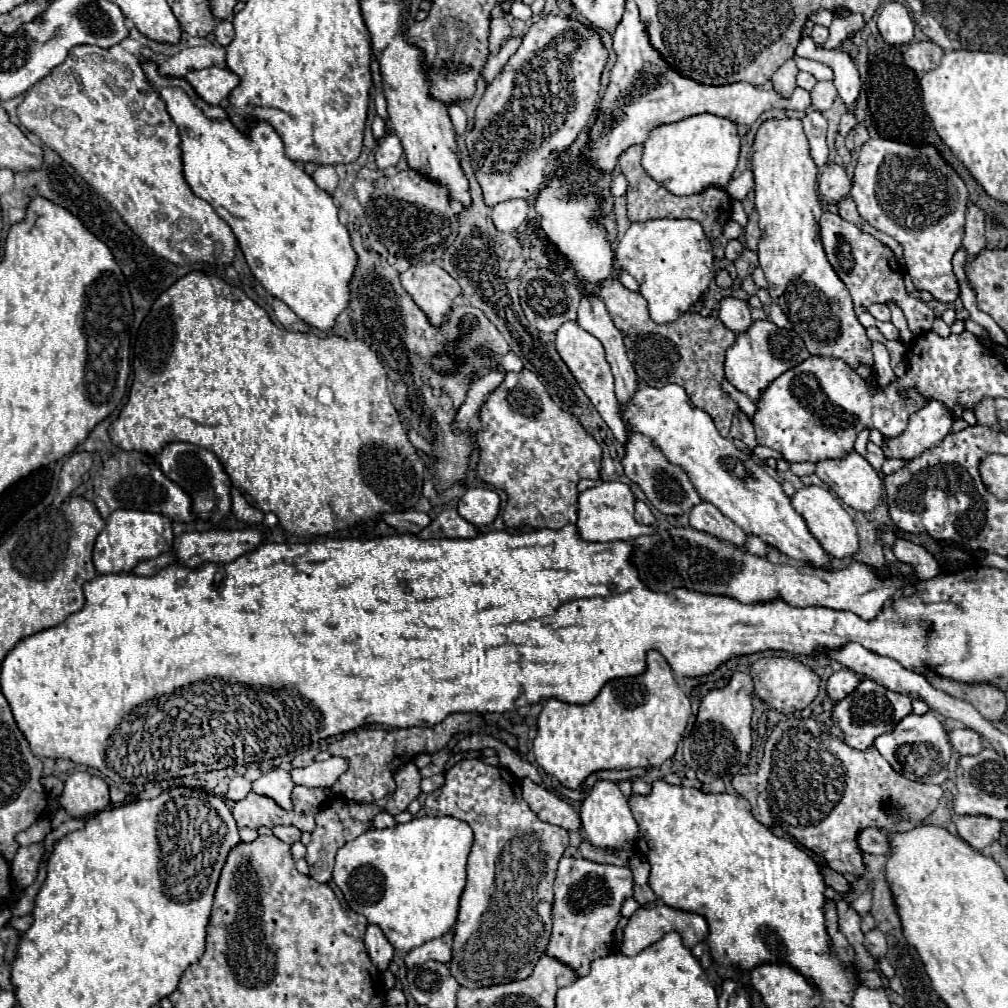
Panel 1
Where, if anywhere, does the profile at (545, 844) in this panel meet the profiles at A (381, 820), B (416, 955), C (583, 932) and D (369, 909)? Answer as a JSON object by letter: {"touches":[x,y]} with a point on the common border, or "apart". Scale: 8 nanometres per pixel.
{"A":"apart","B":{"touches":[451,947]},"C":{"touches":[552,905]},"D":{"touches":[467,857]}}

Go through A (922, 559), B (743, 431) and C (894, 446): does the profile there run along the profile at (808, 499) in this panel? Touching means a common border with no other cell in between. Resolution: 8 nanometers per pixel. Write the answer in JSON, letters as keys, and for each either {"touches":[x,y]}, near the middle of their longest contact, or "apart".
{"A":"apart","B":"apart","C":"apart"}

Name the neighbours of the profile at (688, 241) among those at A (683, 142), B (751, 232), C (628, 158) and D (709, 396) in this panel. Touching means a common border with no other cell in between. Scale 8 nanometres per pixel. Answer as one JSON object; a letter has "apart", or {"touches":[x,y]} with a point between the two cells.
{"A":"apart","B":"apart","C":{"touches":[678,218]},"D":{"touches":[650,315]}}

